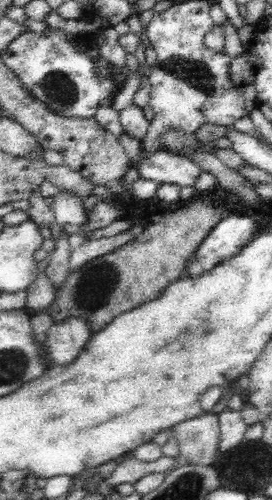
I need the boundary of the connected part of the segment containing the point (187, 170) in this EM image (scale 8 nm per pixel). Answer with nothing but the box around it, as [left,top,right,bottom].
[119,133,202,186]

